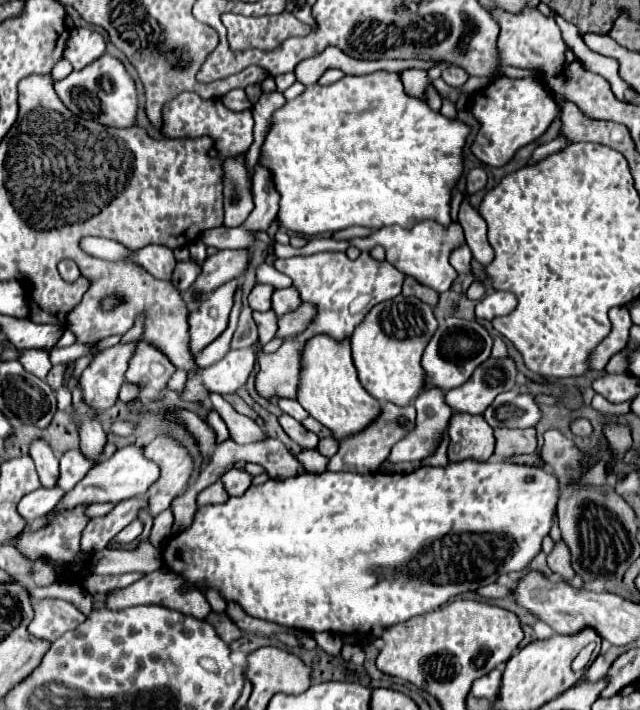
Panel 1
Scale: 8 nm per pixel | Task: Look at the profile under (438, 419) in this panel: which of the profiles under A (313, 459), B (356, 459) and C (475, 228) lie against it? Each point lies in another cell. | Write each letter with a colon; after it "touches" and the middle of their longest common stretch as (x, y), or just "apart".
A: apart
B: touches (408, 433)
C: apart

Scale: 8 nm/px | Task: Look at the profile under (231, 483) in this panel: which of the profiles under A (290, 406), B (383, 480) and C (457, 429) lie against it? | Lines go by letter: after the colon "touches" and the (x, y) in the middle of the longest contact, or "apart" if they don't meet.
A: apart
B: touches (241, 494)
C: apart

